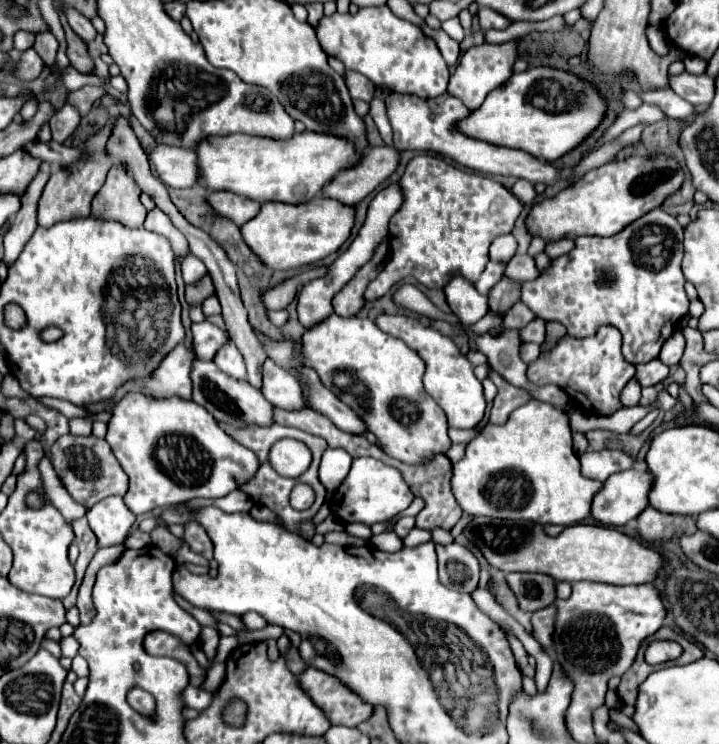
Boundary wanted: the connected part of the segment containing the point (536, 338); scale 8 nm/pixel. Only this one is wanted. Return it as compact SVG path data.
M542 318L532 320L528 326L524 326L524 328L520 330L520 340L522 340L522 342L542 344L542 342L544 342L544 336L546 336L546 326L544 326L544 320L542 320Z

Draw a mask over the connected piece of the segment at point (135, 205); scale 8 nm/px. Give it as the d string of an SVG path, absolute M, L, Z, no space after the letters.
M114 164L110 168L106 184L92 200L92 214L122 222L130 228L142 228L146 208L140 202L140 188L124 164Z

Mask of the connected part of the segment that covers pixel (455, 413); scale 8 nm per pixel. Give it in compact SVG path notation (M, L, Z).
M400 314L398 316L378 316L376 324L382 332L388 332L388 334L404 340L426 362L424 390L446 412L450 428L474 428L482 420L484 408L486 408L482 384L474 376L474 366L468 362L468 358L464 354L460 354L460 350L448 336L442 336L438 330L422 326L416 320L412 320L408 316L400 316Z

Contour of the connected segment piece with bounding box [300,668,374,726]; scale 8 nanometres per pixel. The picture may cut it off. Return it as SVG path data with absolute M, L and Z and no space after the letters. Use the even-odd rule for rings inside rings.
M306 668L300 682L304 692L324 710L332 724L358 726L372 716L372 704L364 702L354 690L348 690L338 678L322 670Z

